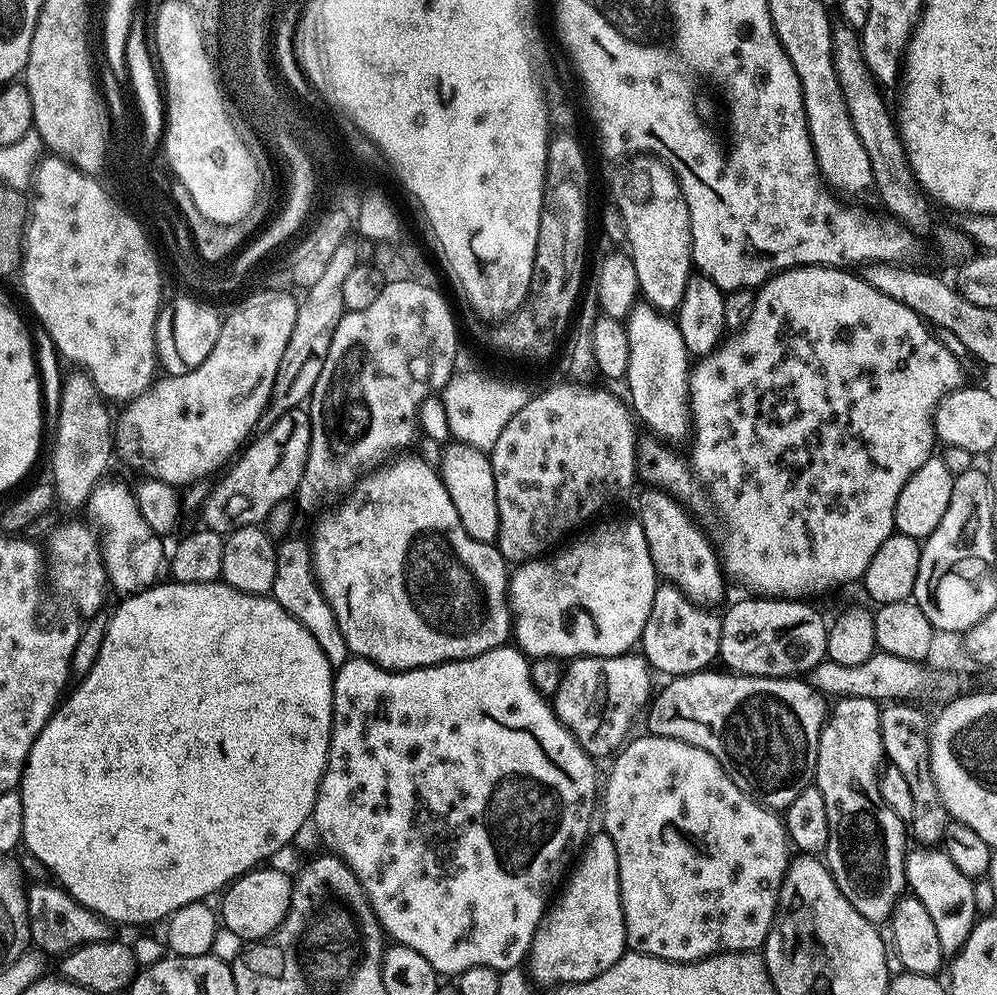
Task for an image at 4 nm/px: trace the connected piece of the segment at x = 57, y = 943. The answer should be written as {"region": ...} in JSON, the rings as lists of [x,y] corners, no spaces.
{"region":[[[55,883],[36,884],[27,889],[28,934],[33,944],[45,954],[67,954],[81,944],[93,944],[99,940],[109,939],[109,925],[97,916],[83,908],[74,897],[68,895],[63,888]]]}

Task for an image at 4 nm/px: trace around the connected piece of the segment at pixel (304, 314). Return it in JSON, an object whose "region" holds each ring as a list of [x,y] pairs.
{"region":[[[352,242],[338,246],[338,250],[334,250],[330,263],[326,266],[326,271],[322,273],[322,278],[318,278],[318,282],[314,282],[314,286],[307,288],[303,293],[304,300],[302,296],[302,299],[297,303],[294,330],[290,334],[290,342],[286,342],[286,350],[282,353],[278,374],[274,378],[274,386],[272,387],[274,400],[268,400],[270,412],[264,412],[266,418],[260,418],[259,427],[261,429],[269,428],[270,422],[274,422],[274,418],[278,418],[278,414],[286,414],[294,408],[294,402],[292,402],[291,407],[284,404],[284,400],[288,398],[288,394],[294,394],[294,384],[298,382],[298,376],[304,370],[304,366],[312,360],[326,362],[330,342],[334,338],[338,322],[346,311],[342,302],[342,282],[346,282],[346,274],[350,274],[350,270],[357,267],[357,264],[356,248]]]}

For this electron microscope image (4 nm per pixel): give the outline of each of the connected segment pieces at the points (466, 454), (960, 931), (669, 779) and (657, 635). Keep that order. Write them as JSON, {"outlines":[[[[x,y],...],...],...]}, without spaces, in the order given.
{"outlines":[[[[459,442],[448,446],[438,463],[438,471],[454,502],[454,510],[458,510],[458,518],[462,518],[462,526],[466,526],[466,534],[470,534],[470,538],[483,544],[496,544],[500,535],[500,518],[489,453]]],[[[916,846],[904,857],[904,879],[911,895],[916,896],[922,906],[926,906],[926,914],[934,922],[934,930],[938,930],[938,942],[942,942],[945,954],[952,954],[962,947],[972,925],[978,919],[975,906],[973,877],[967,876],[948,857],[948,853],[936,846]]],[[[643,734],[635,740],[629,739],[611,761],[612,773],[608,785],[602,788],[602,812],[604,808],[603,831],[614,842],[618,854],[620,875],[620,901],[624,911],[624,938],[627,947],[659,960],[674,960],[677,964],[691,964],[705,960],[708,956],[719,956],[722,952],[750,952],[759,949],[768,938],[776,919],[776,906],[780,903],[780,888],[790,863],[790,841],[784,821],[773,809],[743,792],[728,777],[728,771],[706,750],[674,738]]],[[[672,582],[664,583],[656,589],[650,618],[646,618],[644,633],[640,635],[639,647],[644,659],[657,673],[665,672],[668,678],[711,669],[720,654],[721,617],[707,612],[704,609],[707,607],[689,598],[683,588]]]]}

